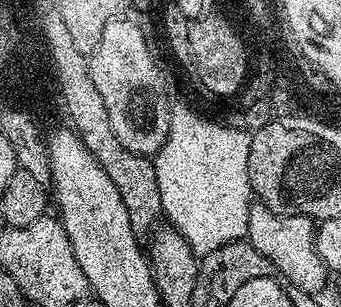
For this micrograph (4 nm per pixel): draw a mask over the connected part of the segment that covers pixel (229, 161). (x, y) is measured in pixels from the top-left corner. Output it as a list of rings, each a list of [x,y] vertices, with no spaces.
[[[175,107],[175,139],[167,139],[158,155],[154,156],[157,185],[161,189],[163,215],[170,226],[185,237],[191,251],[197,257],[213,253],[226,243],[240,242],[247,234],[249,213],[253,206],[253,192],[249,181],[249,149],[247,139],[239,131],[223,131],[223,127],[211,127],[203,119],[195,119],[191,111]]]

